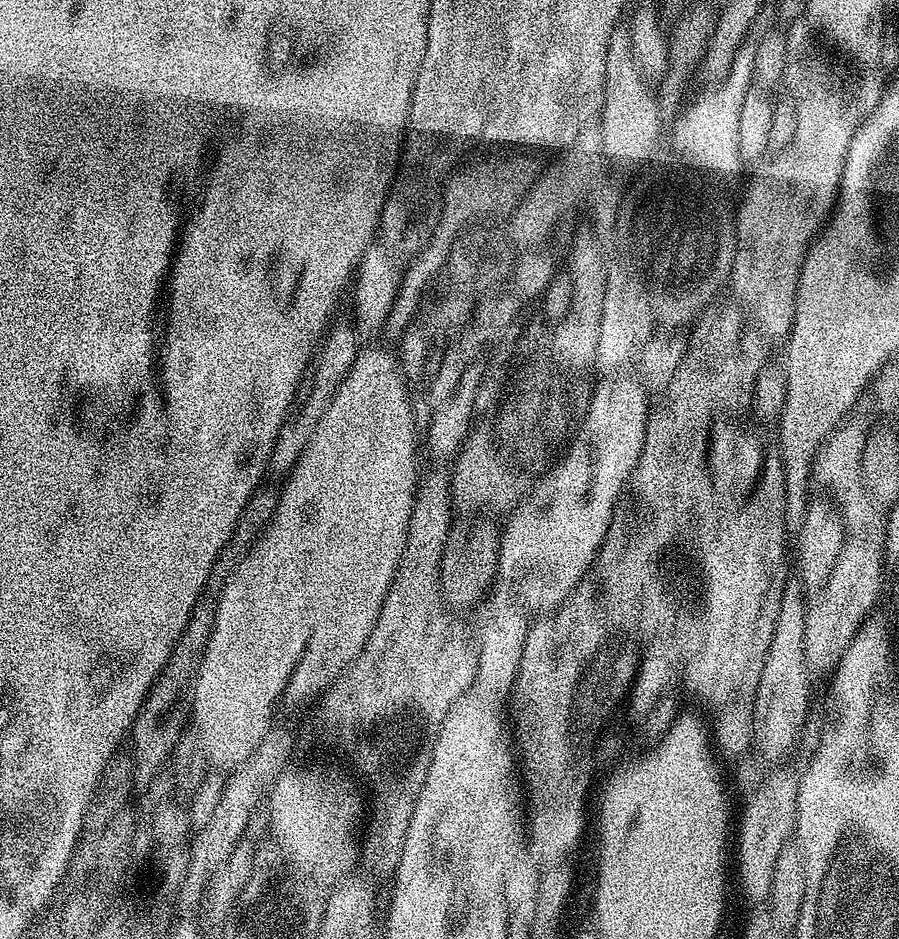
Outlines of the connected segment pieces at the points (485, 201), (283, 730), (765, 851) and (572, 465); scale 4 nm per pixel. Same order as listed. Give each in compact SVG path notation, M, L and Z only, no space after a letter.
M520 155L524 156L508 156L505 160L494 161L493 164L472 164L469 168L461 167L456 170L461 170L461 172L453 171L447 177L449 178L448 185L442 188L440 217L437 220L436 229L430 240L426 242L425 248L416 256L411 257L403 269L401 288L394 299L394 306L390 309L389 317L386 318L382 327L385 333L389 332L392 338L399 338L411 324L417 323L421 315L420 303L424 297L424 291L428 289L432 280L448 268L452 247L461 232L477 222L487 221L484 220L487 216L504 218L520 207L521 200L527 196L538 179L536 164L528 157L531 155Z
M282 720L273 723L266 738L258 742L254 754L250 754L250 758L246 758L242 766L231 769L224 776L221 799L214 810L214 815L207 820L206 826L195 829L187 845L188 873L178 893L178 901L180 900L182 907L199 909L202 894L206 894L210 877L226 863L237 842L245 839L244 832L249 821L250 810L266 803L274 790L274 782L278 782L278 774L282 774L282 770L286 770L288 765L293 763L292 751L296 748L296 724L292 720Z
M769 771L764 777L762 786L747 797L748 805L744 808L744 817L740 820L740 884L744 892L752 900L767 901L770 894L770 881L774 878L774 861L782 854L782 846L786 846L796 831L796 807L798 806L797 773Z
M612 374L609 380L601 382L597 388L591 393L588 401L588 416L585 418L584 423L576 431L575 438L572 439L571 445L567 452L564 453L562 459L557 463L556 467L532 489L531 493L524 497L524 500L519 506L507 517L508 525L503 525L500 534L500 567L498 569L499 579L505 580L512 589L511 595L525 609L531 610L533 608L536 614L547 614L553 608L557 608L565 598L571 594L572 591L578 586L578 582L586 574L586 570L594 562L596 552L602 546L606 530L610 526L610 518L612 511L616 505L616 500L620 497L620 492L624 488L624 484L630 478L630 474L634 470L634 466L638 462L638 458L642 454L642 442L644 441L644 431L646 430L646 422L648 421L648 414L650 411L650 396L645 392L643 384L635 375L624 376L628 374Z

